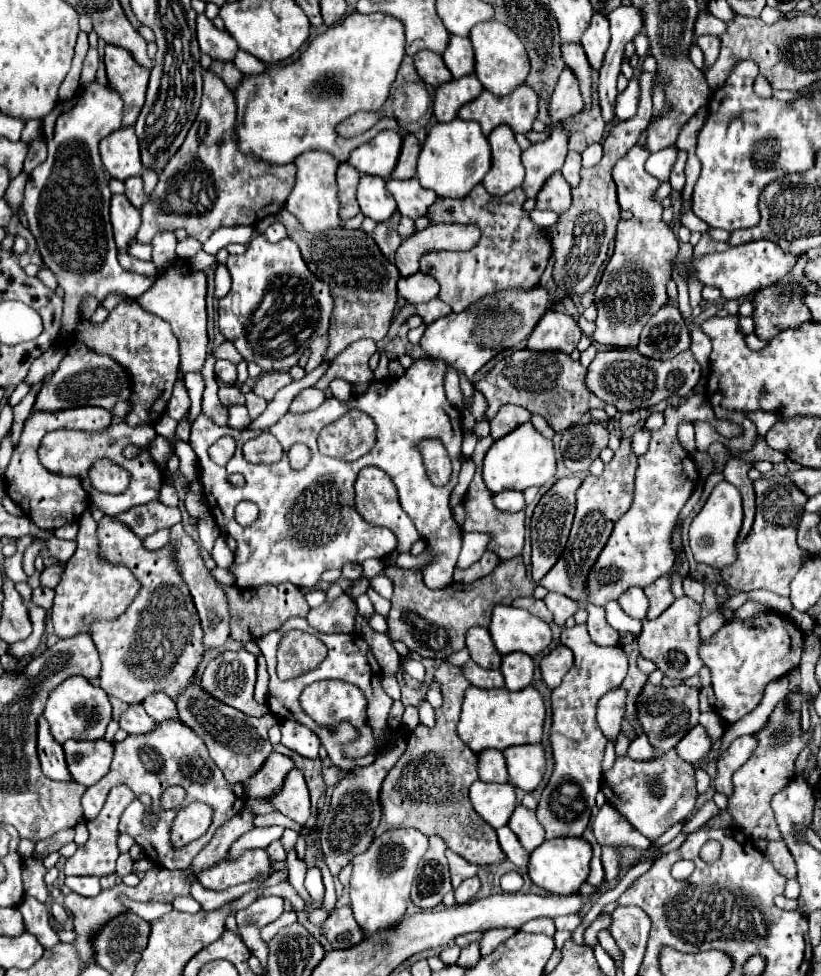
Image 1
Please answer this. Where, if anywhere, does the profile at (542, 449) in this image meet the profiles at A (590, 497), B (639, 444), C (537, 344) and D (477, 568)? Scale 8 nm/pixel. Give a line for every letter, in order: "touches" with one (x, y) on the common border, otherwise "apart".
A: apart
B: apart
C: apart
D: apart

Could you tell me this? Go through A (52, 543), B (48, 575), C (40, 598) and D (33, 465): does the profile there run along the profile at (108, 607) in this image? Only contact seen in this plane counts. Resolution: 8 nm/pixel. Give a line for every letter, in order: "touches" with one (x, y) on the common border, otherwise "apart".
A: touches (72, 555)
B: touches (61, 576)
C: touches (53, 600)
D: touches (82, 514)

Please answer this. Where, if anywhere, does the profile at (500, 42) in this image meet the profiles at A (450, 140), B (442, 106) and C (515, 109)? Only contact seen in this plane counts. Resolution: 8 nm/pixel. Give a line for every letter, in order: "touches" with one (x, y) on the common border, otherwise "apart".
A: apart
B: touches (479, 80)
C: touches (505, 94)

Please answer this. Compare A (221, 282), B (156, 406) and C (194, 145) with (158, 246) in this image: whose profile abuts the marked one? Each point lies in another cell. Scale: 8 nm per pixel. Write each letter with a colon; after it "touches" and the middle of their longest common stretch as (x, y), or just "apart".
A: apart
B: apart
C: touches (161, 232)

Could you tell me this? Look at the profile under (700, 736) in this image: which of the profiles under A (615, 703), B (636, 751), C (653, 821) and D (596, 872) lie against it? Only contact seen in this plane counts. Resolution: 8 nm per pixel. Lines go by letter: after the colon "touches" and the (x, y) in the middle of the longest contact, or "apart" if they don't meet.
A: apart
B: apart
C: touches (682, 757)
D: apart

